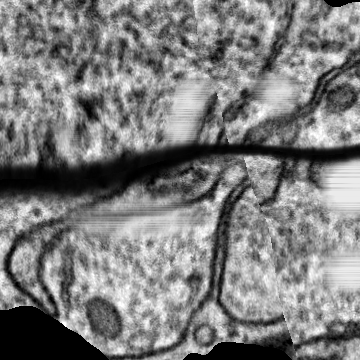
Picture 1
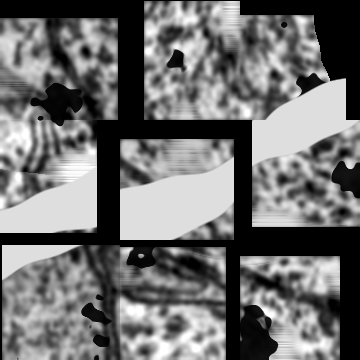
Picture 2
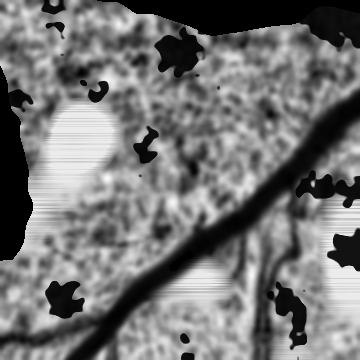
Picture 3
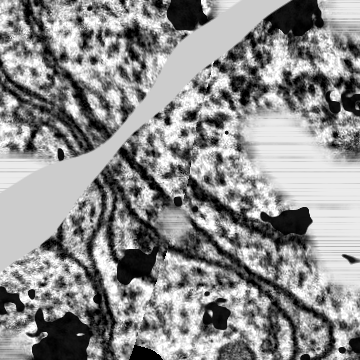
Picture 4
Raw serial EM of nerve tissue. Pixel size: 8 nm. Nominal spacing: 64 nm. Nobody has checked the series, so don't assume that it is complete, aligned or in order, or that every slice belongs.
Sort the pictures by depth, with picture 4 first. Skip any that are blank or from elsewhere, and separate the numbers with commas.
4, 3, 1, 2

